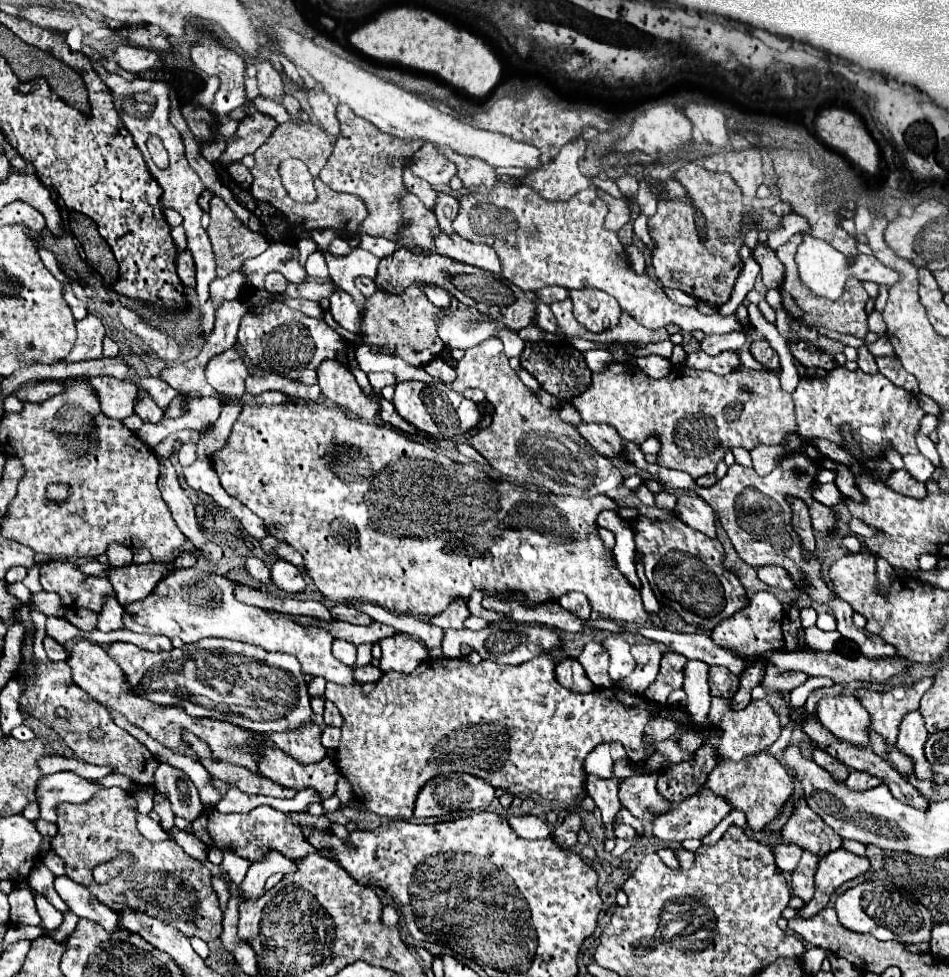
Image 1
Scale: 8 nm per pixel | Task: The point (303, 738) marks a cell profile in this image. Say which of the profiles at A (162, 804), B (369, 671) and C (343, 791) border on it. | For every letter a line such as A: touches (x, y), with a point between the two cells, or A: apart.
A: apart
B: apart
C: apart

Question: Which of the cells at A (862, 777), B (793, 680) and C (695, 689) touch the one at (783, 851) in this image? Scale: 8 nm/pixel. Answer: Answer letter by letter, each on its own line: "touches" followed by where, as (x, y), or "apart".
A: apart
B: apart
C: apart

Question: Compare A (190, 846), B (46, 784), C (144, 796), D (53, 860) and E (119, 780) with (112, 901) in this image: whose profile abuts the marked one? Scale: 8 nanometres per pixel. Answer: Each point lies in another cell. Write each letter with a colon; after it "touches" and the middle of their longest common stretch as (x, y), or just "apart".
A: touches (193, 856)
B: touches (74, 803)
C: touches (136, 802)
D: touches (61, 858)
E: touches (116, 786)

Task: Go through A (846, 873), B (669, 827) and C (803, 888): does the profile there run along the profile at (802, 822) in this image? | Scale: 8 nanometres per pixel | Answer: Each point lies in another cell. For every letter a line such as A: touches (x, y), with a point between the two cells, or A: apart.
A: touches (831, 851)
B: apart
C: touches (811, 852)

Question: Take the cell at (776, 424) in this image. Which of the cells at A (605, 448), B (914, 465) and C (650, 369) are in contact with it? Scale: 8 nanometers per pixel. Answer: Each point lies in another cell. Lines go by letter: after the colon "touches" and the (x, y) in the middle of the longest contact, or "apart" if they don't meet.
A: touches (608, 425)
B: apart
C: touches (647, 374)

